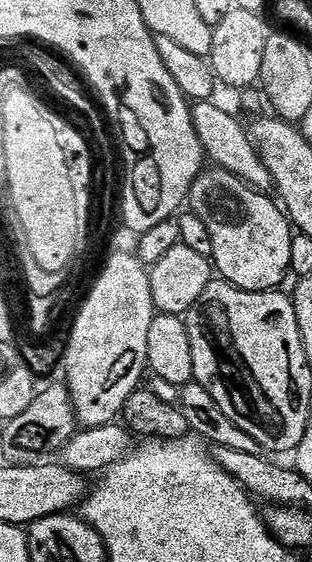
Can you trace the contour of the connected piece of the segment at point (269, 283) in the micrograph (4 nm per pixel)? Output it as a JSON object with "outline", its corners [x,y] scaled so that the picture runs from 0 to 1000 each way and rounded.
{"outline":[[[676,295],[651,301],[622,327],[609,331],[603,349],[606,374],[667,407],[679,422],[679,475],[724,502],[769,514],[798,518],[875,518],[907,509],[917,489],[933,488],[936,429],[949,411],[929,395],[929,384],[888,359],[865,356],[869,349],[849,340],[830,340],[804,326],[782,324],[769,315],[715,301]]]}

